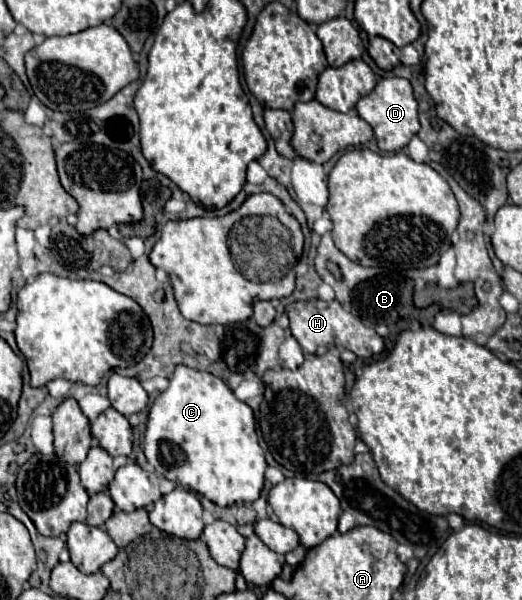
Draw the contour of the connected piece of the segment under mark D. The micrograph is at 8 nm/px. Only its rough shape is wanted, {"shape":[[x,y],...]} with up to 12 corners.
{"shape":[[381,79],[357,113],[381,151],[403,149],[419,131],[413,87]]}

